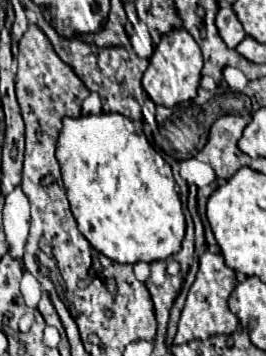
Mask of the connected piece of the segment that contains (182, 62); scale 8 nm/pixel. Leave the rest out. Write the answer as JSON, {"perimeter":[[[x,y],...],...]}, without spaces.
{"perimeter":[[[179,28],[179,30],[173,30],[171,34],[165,34],[161,38],[159,46],[155,48],[155,52],[149,60],[149,68],[143,72],[141,84],[143,84],[143,90],[147,92],[147,96],[155,104],[173,108],[175,104],[193,100],[197,96],[197,88],[199,88],[199,80],[201,80],[201,68],[203,68],[203,56],[201,56],[197,42],[191,38],[189,32]]]}

